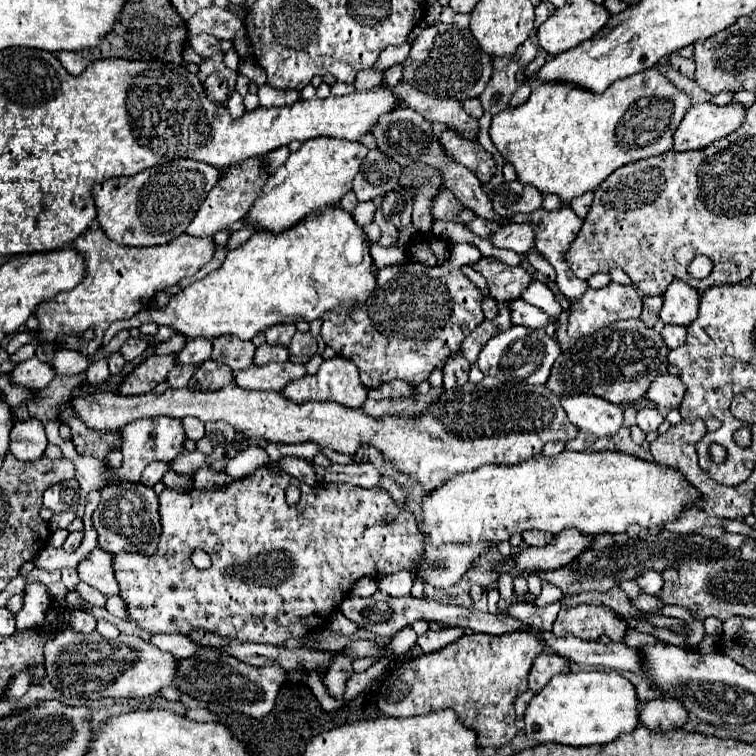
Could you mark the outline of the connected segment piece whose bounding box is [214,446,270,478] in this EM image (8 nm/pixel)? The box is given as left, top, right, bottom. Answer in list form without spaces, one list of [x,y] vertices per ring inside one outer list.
[[[254,446],[254,448],[248,448],[248,450],[244,450],[244,452],[238,452],[232,460],[220,458],[220,460],[214,464],[214,468],[216,468],[216,470],[222,470],[222,468],[224,468],[224,472],[230,474],[232,478],[244,478],[244,476],[254,474],[256,468],[262,468],[262,466],[266,466],[268,462],[270,462],[270,458],[268,458],[266,450]]]

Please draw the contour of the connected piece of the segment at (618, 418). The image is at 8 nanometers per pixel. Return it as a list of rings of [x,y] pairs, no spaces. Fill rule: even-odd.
[[[568,396],[562,398],[562,406],[574,426],[596,438],[614,436],[624,422],[624,408],[610,404],[598,396]]]

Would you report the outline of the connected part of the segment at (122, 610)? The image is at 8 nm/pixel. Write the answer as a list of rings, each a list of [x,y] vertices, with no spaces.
[[[108,596],[108,604],[106,604],[106,610],[122,620],[130,620],[130,610],[128,606],[124,604],[124,600],[120,596]]]

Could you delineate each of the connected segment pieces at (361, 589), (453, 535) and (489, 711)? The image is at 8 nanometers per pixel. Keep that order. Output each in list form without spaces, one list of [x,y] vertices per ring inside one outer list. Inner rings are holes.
[[[362,578],[358,580],[354,586],[352,586],[352,594],[358,594],[358,596],[370,596],[374,592],[374,582],[370,578]]]
[[[564,450],[560,452],[558,456],[554,458],[544,458],[544,456],[534,456],[530,458],[528,462],[522,462],[522,464],[516,464],[516,466],[482,466],[474,472],[468,472],[468,474],[460,474],[460,476],[454,476],[452,480],[448,480],[446,484],[442,484],[440,488],[432,490],[424,502],[422,502],[422,508],[424,508],[424,528],[422,528],[422,534],[426,536],[426,546],[424,546],[424,558],[416,570],[416,574],[420,574],[424,580],[428,580],[434,588],[448,588],[452,586],[454,582],[458,582],[458,578],[470,568],[470,562],[480,556],[484,552],[486,546],[492,546],[496,542],[502,542],[502,540],[508,540],[510,534],[514,532],[524,532],[524,530],[532,530],[532,528],[538,528],[538,530],[544,530],[544,532],[552,532],[552,534],[558,534],[562,530],[568,530],[568,528],[576,528],[576,530],[582,530],[582,534],[588,534],[588,536],[596,536],[596,534],[622,534],[628,530],[628,526],[632,524],[638,524],[640,528],[648,530],[648,528],[664,528],[668,522],[676,522],[682,512],[686,508],[692,508],[698,504],[698,500],[702,500],[702,494],[686,480],[686,476],[682,476],[682,472],[678,472],[678,468],[674,466],[662,466],[658,462],[648,462],[648,460],[642,460],[638,456],[632,456],[632,454],[626,454],[626,452],[570,452],[570,450]]]
[[[476,632],[464,634],[460,640],[448,644],[446,648],[434,654],[422,654],[420,658],[394,668],[392,674],[382,680],[378,694],[378,708],[384,716],[394,716],[394,718],[418,716],[444,708],[454,708],[454,712],[468,728],[478,730],[480,748],[504,746],[512,742],[512,738],[518,732],[514,700],[528,690],[528,674],[540,652],[544,652],[544,648],[542,644],[538,644],[538,636],[534,636],[534,632],[510,632],[510,636],[486,636]]]

